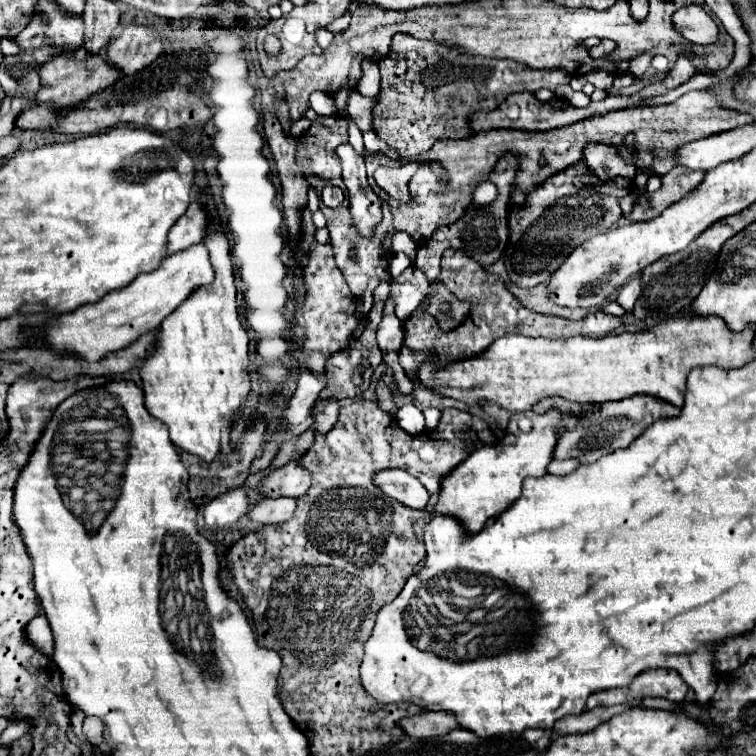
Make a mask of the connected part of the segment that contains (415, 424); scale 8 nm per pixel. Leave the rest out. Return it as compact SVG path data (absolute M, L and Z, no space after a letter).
M414 403L402 405L396 411L396 421L410 435L418 435L418 433L422 433L426 429L424 427L424 415L422 415L422 411Z

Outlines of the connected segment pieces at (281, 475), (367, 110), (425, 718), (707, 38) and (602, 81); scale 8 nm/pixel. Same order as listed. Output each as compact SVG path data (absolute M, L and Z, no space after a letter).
M292 459L288 465L272 471L258 487L266 497L302 497L312 483L312 473L300 467L298 459Z
M356 91L350 93L348 113L356 121L356 125L360 127L360 131L370 131L372 129L372 107L374 107L374 99L362 97Z
M430 711L430 713L422 713L422 715L414 715L414 717L406 717L400 721L402 729L416 737L416 739L424 739L424 737L440 737L446 735L448 731L458 729L460 725L456 723L456 715L446 713L446 711Z
M685 6L674 15L674 23L682 27L682 36L689 42L699 45L715 43L719 28L711 16L703 12L701 6Z
M592 71L592 73L586 75L586 79L588 79L590 83L594 83L596 89L604 89L604 91L608 91L608 89L612 87L612 79L614 79L614 75L608 73L608 71Z

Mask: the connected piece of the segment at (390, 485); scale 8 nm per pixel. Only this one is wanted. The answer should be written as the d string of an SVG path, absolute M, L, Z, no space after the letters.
M404 469L378 471L374 477L374 483L384 495L388 495L412 509L424 509L428 503L428 497L430 497L430 493L424 489L424 485Z

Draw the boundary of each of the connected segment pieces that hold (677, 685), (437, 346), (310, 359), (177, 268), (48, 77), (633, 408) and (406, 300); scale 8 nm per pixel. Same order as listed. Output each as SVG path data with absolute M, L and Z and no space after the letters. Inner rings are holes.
M648 669L636 675L636 679L628 687L608 689L592 695L588 699L588 709L604 705L618 705L632 701L636 697L668 697L672 701L682 701L688 691L688 685L680 679L680 675L672 669Z
M448 249L444 253L440 279L436 283L430 283L430 289L438 289L440 285L446 287L448 291L452 291L460 301L468 301L470 303L470 313L454 331L442 331L438 327L438 321L430 313L426 313L426 309L430 305L430 299L432 299L430 295L426 295L426 299L418 307L416 315L412 315L412 319L408 319L408 323L402 323L404 345L402 345L402 351L400 351L400 365L404 367L404 371L412 379L416 379L414 373L416 373L418 365L422 365L432 353L440 355L442 361L458 361L458 359L474 357L474 355L482 353L488 345L492 345L498 337L504 337L508 333L520 333L520 335L526 335L526 337L550 337L550 339L572 337L572 335L596 337L596 335L614 333L618 327L624 325L620 317L608 315L604 311L590 313L588 317L584 317L580 321L570 321L570 319L564 319L564 317L536 313L528 307L524 307L508 291L506 283L502 283L488 269L480 267L480 263L476 263L476 259L472 259L466 251L460 251L460 249Z
M314 243L308 251L308 256L303 269L303 282L306 287L304 299L298 303L296 311L296 325L294 325L294 341L296 341L296 359L300 365L306 365L312 373L324 373L324 363L336 351L348 347L354 331L358 329L360 321L356 317L356 299L350 295L350 289L344 281L342 271L334 263L332 245ZM336 327L342 333L334 333Z
M196 243L188 247L188 251L176 251L176 255L166 257L156 271L138 275L138 279L128 287L110 291L98 303L82 305L72 313L56 317L44 329L42 341L48 341L58 351L72 351L86 361L102 359L104 355L130 345L142 333L156 329L164 317L188 299L188 295L198 287L212 283L212 279L214 271L208 259L208 249L204 243Z
M70 53L58 55L50 61L46 61L40 69L40 77L42 77L42 87L36 93L36 103L46 103L52 101L56 103L56 107L72 107L74 103L82 103L84 99L88 99L92 93L112 85L114 81L118 81L122 77L122 71L118 67L114 67L112 63L108 63L104 53L98 55L88 55L84 61L76 61Z
M632 395L632 399L620 399L616 403L602 403L592 409L592 415L586 417L576 429L564 431L558 435L558 447L554 451L556 459L570 459L578 457L580 463L592 463L598 457L612 453L614 449L628 447L642 431L662 417L678 417L680 409L672 407L672 403L664 403L662 399L652 399L652 395Z
M410 265L402 275L392 279L390 285L390 297L396 303L396 315L402 321L410 317L426 293L428 293L428 279L424 279L424 273L418 267Z

